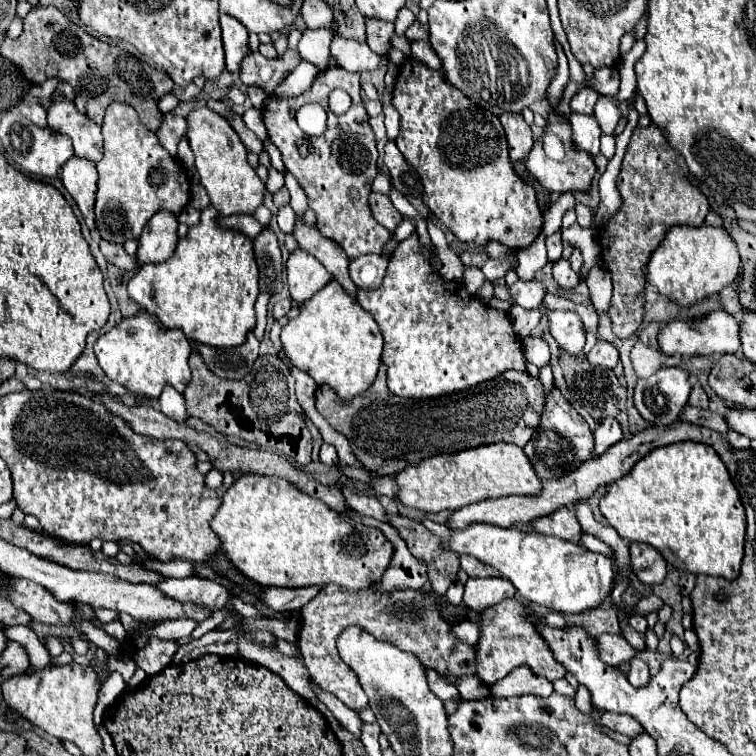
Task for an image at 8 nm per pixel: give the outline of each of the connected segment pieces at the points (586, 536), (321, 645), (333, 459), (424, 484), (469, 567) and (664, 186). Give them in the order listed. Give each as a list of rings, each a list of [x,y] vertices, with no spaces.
[[[580,533],[580,543],[582,543],[582,547],[586,547],[586,549],[590,549],[590,551],[598,551],[598,553],[602,553],[602,555],[608,555],[610,557],[610,549],[606,547],[606,543],[602,543],[602,541],[598,541],[594,535],[590,535],[590,533]]]
[[[326,585],[314,601],[300,609],[300,637],[298,647],[310,677],[326,691],[334,693],[350,709],[368,705],[366,693],[358,685],[354,671],[342,663],[336,651],[336,637],[350,625],[360,625],[374,637],[396,645],[402,651],[414,653],[426,667],[436,669],[450,681],[460,675],[474,675],[474,649],[458,641],[450,633],[450,625],[442,619],[432,593],[404,589],[392,593],[376,593],[370,589],[342,589],[338,585]]]
[[[330,443],[322,445],[322,449],[320,449],[320,461],[326,463],[326,465],[336,465],[338,463],[338,455],[336,455],[334,445],[330,445]]]
[[[490,443],[450,455],[434,455],[418,465],[408,465],[394,475],[394,481],[398,483],[398,501],[408,509],[424,513],[460,509],[476,501],[506,495],[538,495],[542,485],[522,447],[510,443]]]
[[[460,555],[460,567],[470,575],[470,577],[496,577],[500,575],[494,567],[480,563],[476,557],[470,555]]]
[[[656,125],[636,127],[626,149],[616,185],[622,193],[622,207],[600,233],[602,261],[612,273],[614,295],[608,309],[612,329],[618,337],[630,337],[642,323],[642,291],[646,287],[646,261],[672,225],[700,227],[710,211],[706,195],[688,181],[688,167],[682,155],[666,141]]]

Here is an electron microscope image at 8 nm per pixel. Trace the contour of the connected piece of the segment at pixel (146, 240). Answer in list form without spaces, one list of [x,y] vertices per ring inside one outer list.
[[[160,209],[152,215],[152,219],[146,223],[146,229],[142,231],[138,239],[138,263],[150,263],[150,261],[164,261],[174,253],[178,243],[178,217],[166,209]]]

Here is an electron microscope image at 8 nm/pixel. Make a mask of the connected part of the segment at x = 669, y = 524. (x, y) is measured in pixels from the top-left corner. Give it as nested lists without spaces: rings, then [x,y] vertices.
[[[680,441],[652,449],[632,467],[632,471],[628,471],[624,477],[608,487],[606,495],[600,499],[600,513],[622,539],[652,545],[656,551],[662,553],[668,565],[680,571],[690,571],[694,575],[704,573],[714,577],[726,577],[730,581],[740,573],[746,515],[740,503],[740,495],[728,475],[728,469],[720,461],[718,453],[708,445]]]

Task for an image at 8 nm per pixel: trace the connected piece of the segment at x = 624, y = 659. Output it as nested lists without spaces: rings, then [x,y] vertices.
[[[600,635],[596,639],[600,645],[602,661],[606,661],[608,665],[614,665],[614,667],[628,663],[632,657],[636,657],[640,653],[622,635]]]

